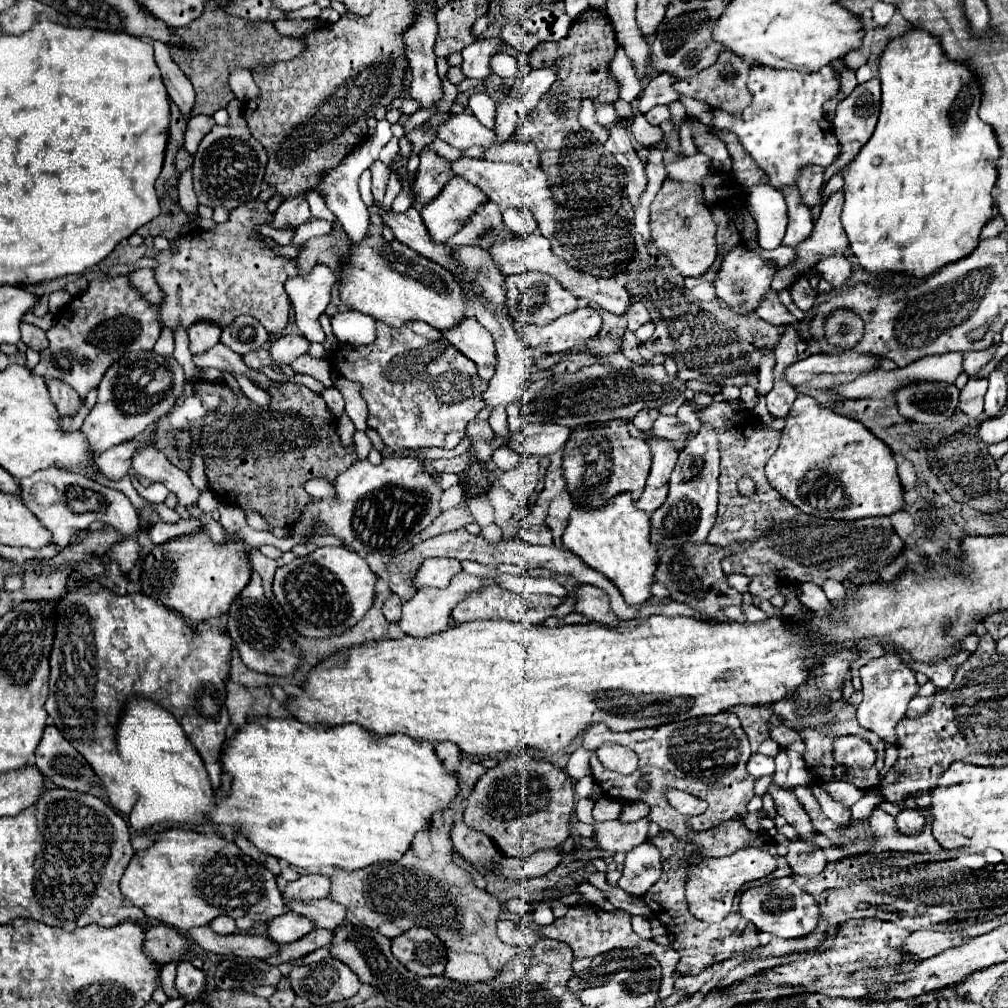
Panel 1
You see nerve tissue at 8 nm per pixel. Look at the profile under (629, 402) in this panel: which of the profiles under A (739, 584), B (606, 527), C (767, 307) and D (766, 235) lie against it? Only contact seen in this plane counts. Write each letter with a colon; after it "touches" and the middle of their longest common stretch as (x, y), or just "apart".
A: apart
B: apart
C: apart
D: apart

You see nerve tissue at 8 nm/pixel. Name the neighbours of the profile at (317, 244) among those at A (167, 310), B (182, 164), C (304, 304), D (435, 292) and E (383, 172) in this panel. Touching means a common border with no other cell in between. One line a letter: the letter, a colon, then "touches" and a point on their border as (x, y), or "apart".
A: touches (297, 266)
B: apart
C: touches (317, 265)
D: touches (345, 259)
E: apart

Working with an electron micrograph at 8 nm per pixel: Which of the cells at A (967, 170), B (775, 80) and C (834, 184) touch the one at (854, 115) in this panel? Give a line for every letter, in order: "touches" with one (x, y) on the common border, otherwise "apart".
A: touches (877, 118)
B: touches (838, 143)
C: touches (836, 172)

